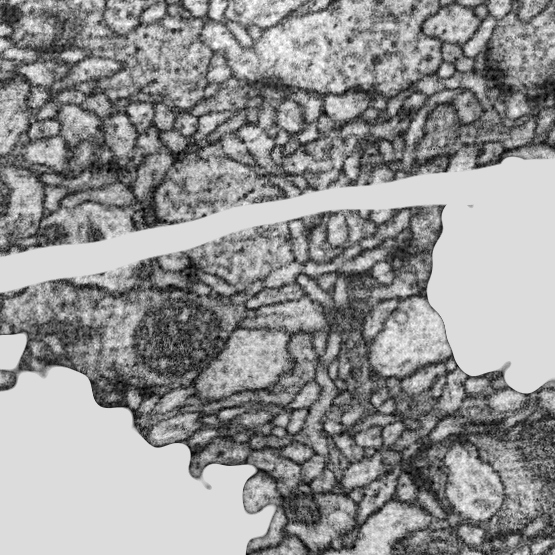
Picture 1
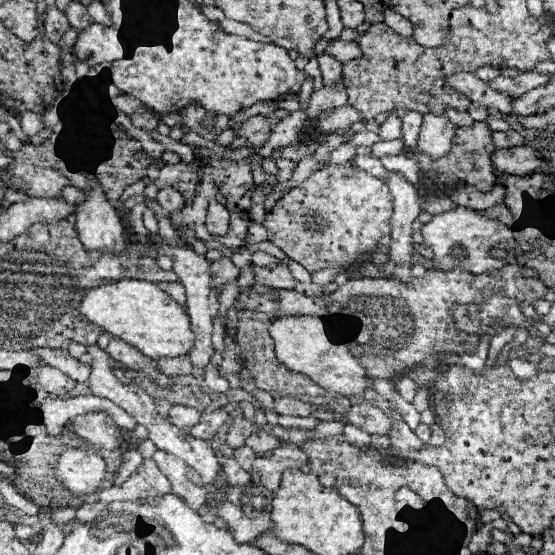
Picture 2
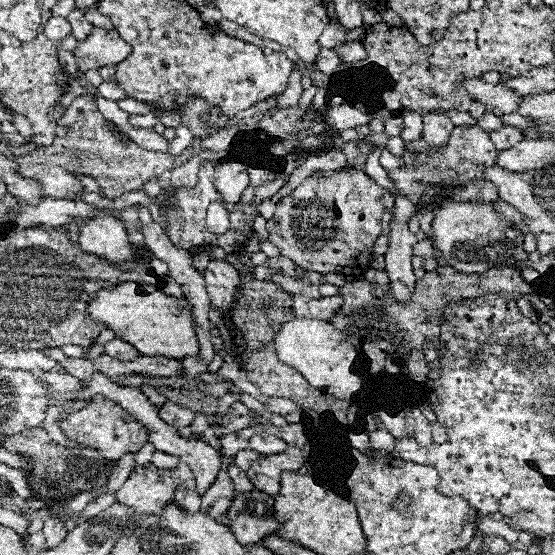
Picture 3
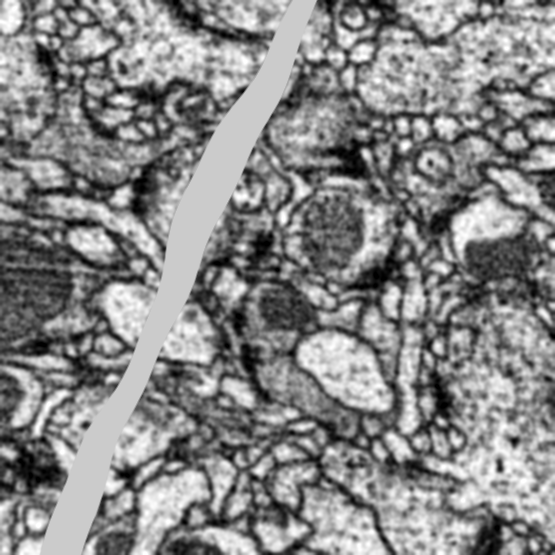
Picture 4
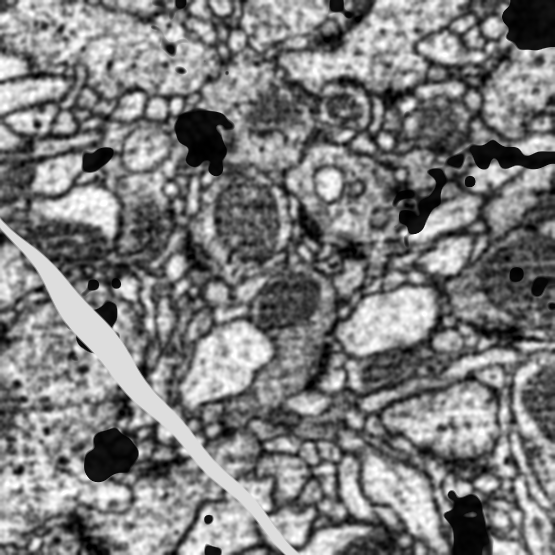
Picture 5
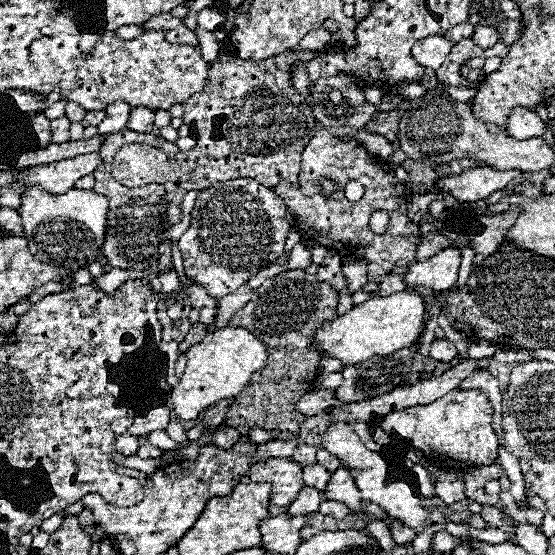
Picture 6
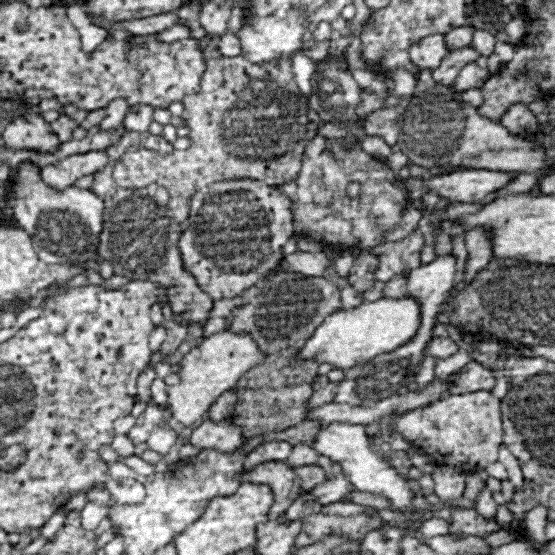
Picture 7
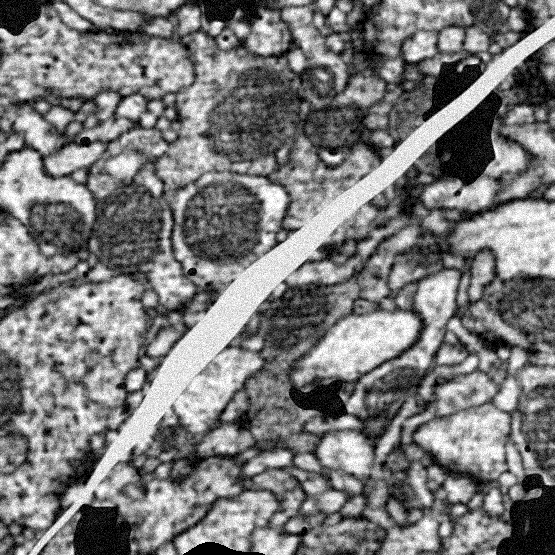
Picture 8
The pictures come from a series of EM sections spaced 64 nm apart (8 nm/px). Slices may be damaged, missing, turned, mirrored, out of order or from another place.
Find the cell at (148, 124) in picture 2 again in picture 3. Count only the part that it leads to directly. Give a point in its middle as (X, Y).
(149, 121)

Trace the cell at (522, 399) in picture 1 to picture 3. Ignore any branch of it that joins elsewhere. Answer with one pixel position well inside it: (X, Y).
(55, 381)

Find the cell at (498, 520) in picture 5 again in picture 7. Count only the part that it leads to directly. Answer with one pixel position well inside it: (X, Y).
(486, 505)

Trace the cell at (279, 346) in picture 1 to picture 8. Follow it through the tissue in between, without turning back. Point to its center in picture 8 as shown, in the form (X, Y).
(204, 395)

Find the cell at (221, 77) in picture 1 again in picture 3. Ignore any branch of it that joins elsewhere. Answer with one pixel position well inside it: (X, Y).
(327, 60)

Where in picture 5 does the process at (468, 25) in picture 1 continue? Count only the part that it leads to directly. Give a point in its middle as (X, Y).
(443, 50)

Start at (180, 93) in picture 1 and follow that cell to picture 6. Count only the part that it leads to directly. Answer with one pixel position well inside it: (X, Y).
(29, 44)

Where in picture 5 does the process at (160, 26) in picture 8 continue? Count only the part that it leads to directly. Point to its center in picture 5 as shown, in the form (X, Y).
(206, 31)

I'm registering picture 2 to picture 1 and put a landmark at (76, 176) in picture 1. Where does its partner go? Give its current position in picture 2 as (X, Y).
(477, 188)

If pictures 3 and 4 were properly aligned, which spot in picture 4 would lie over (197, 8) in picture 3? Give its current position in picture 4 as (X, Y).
(178, 0)

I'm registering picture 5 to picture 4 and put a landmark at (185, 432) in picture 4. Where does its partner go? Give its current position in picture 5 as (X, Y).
(386, 422)

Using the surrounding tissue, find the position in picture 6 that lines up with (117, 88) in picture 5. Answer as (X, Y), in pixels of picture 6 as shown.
(104, 101)

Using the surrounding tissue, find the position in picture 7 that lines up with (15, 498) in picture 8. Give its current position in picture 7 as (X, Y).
(17, 500)

